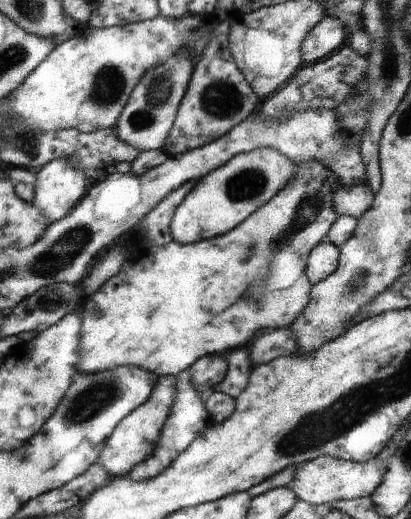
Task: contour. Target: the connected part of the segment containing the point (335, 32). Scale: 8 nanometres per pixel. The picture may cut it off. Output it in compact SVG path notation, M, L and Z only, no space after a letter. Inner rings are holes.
M326 16L304 40L303 52L306 65L326 59L330 52L334 52L344 44L346 36L350 36L350 30L346 34L338 18Z

